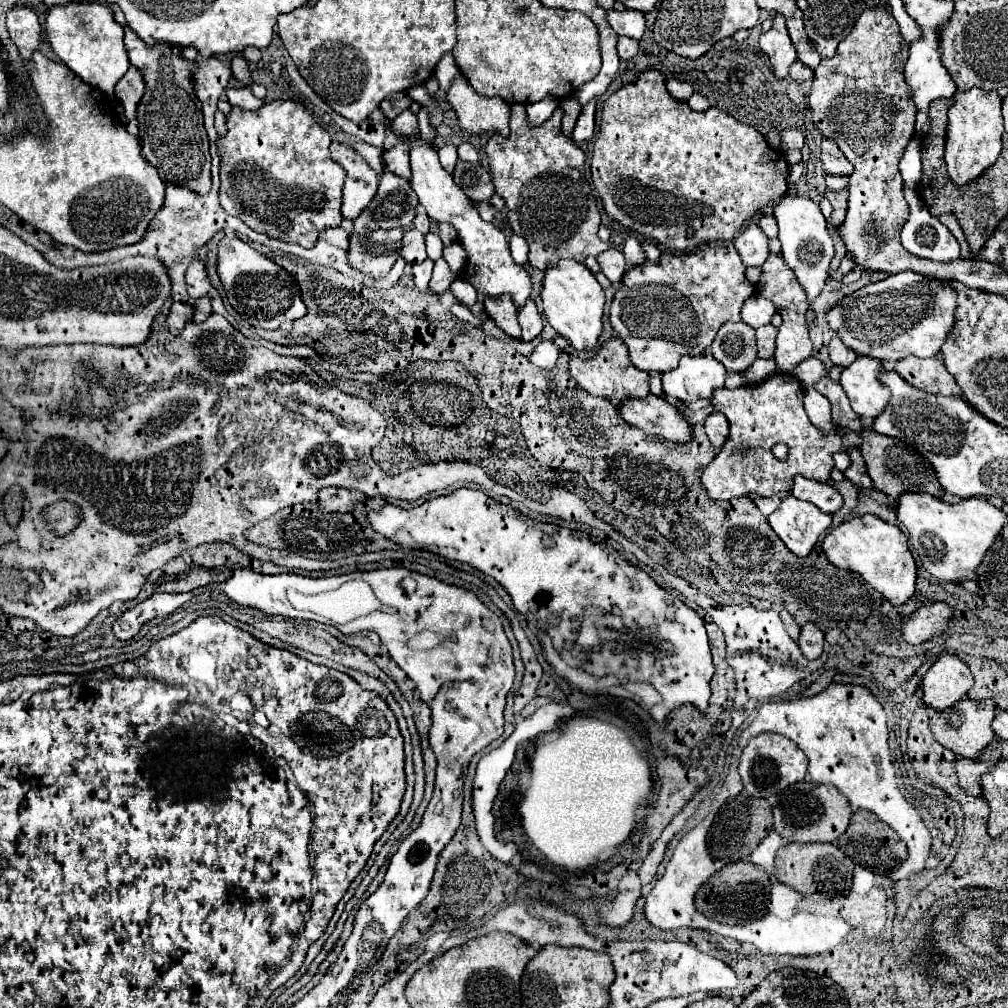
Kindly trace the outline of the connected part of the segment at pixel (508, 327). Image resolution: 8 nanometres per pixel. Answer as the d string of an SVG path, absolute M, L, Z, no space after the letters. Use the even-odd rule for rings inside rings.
M496 296L484 298L484 310L494 320L494 324L504 330L512 338L520 338L520 326L518 326L518 310L512 302L512 296Z

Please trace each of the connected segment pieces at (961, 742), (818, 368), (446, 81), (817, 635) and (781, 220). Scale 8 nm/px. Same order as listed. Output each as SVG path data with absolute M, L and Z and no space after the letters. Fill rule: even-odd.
M960 700L940 712L940 744L960 758L976 758L992 740L992 700Z
M808 358L804 362L800 362L792 374L796 374L796 380L800 380L800 384L804 388L812 388L814 382L818 382L820 378L824 378L824 366L818 358Z
M444 54L440 58L440 64L436 64L436 78L440 82L440 88L446 92L454 80L454 76L458 74L458 66L454 62L454 56L452 54Z
M806 624L806 626L802 628L798 646L800 646L802 654L804 654L808 660L816 660L816 658L822 654L822 648L824 648L824 632L818 630L814 624Z
M784 194L774 204L774 220L778 224L778 240L782 244L782 256L786 264L796 272L800 284L808 292L810 302L820 294L828 278L828 266L834 256L832 238L828 234L828 222L820 212L820 206L804 196Z

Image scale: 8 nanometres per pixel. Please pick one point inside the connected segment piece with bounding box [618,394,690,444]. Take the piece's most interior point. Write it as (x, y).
(654, 415)

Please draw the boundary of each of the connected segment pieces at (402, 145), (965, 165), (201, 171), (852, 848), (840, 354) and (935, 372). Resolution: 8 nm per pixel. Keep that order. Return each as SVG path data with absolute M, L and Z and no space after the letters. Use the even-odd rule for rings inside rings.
M400 140L392 150L384 150L382 154L382 162L386 166L386 170L394 172L396 176L410 180L412 172L410 172L410 164L408 164L408 142Z
M972 88L966 92L956 92L952 96L952 106L948 110L948 130L946 130L946 152L944 162L948 168L948 176L954 184L964 186L976 180L986 168L990 168L1000 150L1002 150L1002 98L998 92L986 92L982 88Z
M126 28L124 44L126 44L130 64L136 66L146 80L144 96L136 106L144 158L158 170L164 182L190 188L200 196L208 194L210 192L210 152L208 152L208 136L204 130L200 102L194 96L194 88L192 88L194 62L184 60L180 56L180 50L172 46L168 48L144 46L144 42L136 38L136 34L130 32L130 28Z
M858 810L852 814L848 830L838 840L838 848L856 864L878 874L890 874L894 868L900 868L900 864L908 858L908 844L888 824L878 820L868 810Z
M834 336L832 338L832 342L830 342L830 346L828 346L828 354L830 354L830 360L836 364L836 366L848 366L848 364L852 364L854 360L856 360L856 352L852 352L838 336Z
M908 356L904 360L890 362L890 370L896 370L906 382L910 382L920 390L942 394L942 396L962 396L962 390L948 374L944 362L938 356L926 360Z

